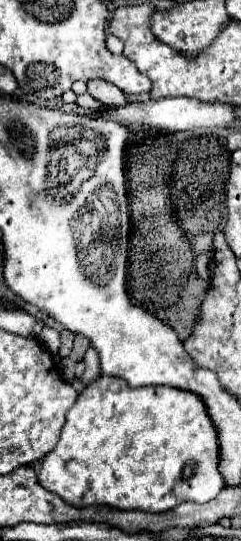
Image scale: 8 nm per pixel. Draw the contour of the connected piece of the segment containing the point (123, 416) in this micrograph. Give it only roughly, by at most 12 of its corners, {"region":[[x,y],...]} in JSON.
{"region":[[101,374],[39,484],[167,512],[225,480],[199,396]]}

